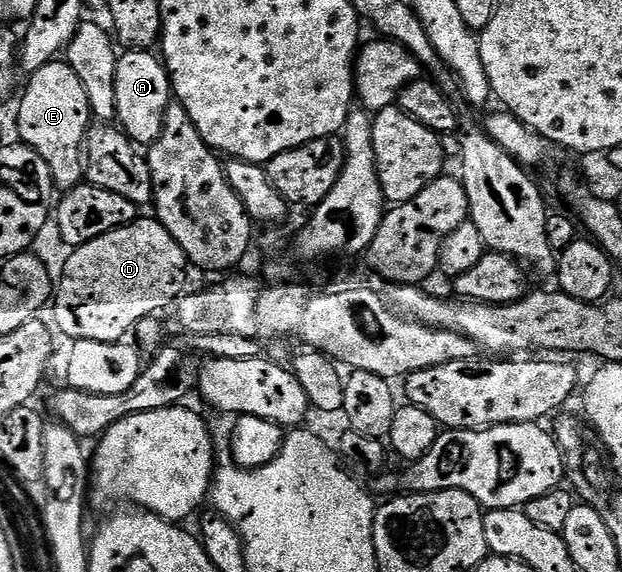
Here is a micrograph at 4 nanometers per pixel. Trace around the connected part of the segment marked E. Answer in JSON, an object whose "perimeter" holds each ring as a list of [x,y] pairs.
{"perimeter":[[[54,61],[43,65],[43,69],[39,69],[34,75],[28,76],[27,82],[29,82],[29,84],[26,85],[25,92],[21,95],[21,104],[17,107],[17,131],[21,134],[20,142],[24,144],[24,146],[30,147],[35,153],[39,153],[39,157],[43,157],[43,161],[47,161],[47,169],[51,169],[51,177],[58,188],[68,189],[75,187],[78,183],[82,182],[87,175],[84,157],[87,136],[91,126],[91,112],[89,102],[87,101],[87,89],[83,89],[83,81],[79,81],[79,77],[75,77],[75,69],[71,69],[68,62],[65,61]]]}

